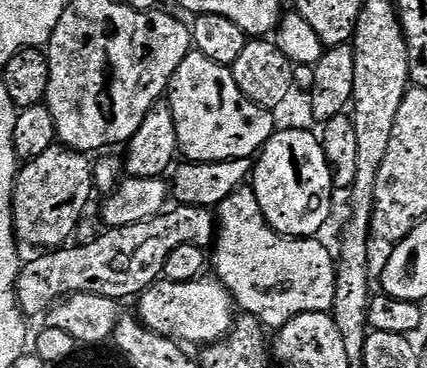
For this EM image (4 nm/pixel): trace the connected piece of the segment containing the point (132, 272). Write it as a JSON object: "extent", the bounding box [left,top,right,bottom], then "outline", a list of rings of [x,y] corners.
{"extent":[17,205,217,319],"outline":[[[177,205],[150,221],[111,229],[102,234],[102,237],[86,245],[70,244],[45,251],[34,261],[26,260],[22,264],[21,273],[17,276],[17,297],[26,318],[33,319],[41,312],[42,316],[54,303],[73,293],[90,293],[114,299],[136,298],[164,274],[167,255],[171,255],[175,247],[198,245],[200,249],[208,250],[217,236],[217,223],[210,210]]]}

